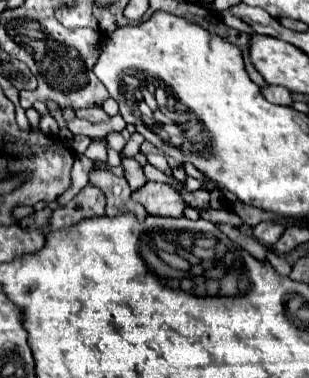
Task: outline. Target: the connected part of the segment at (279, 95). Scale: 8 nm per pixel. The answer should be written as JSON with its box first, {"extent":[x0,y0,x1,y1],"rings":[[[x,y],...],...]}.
{"extent":[261,84,291,106],"rings":[[[265,84],[265,86],[261,86],[261,94],[273,104],[281,104],[281,106],[291,104],[291,94],[289,94],[287,88],[281,88],[281,86],[275,86],[275,84]]]}

